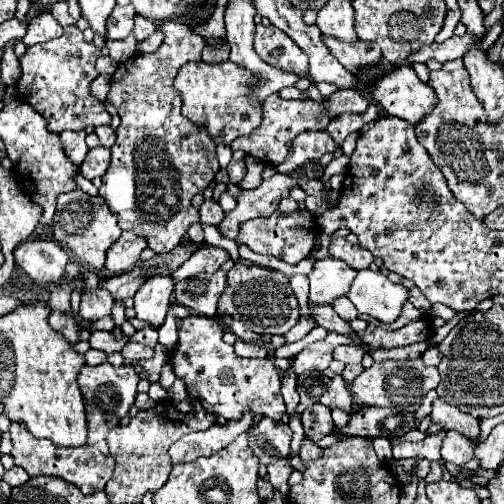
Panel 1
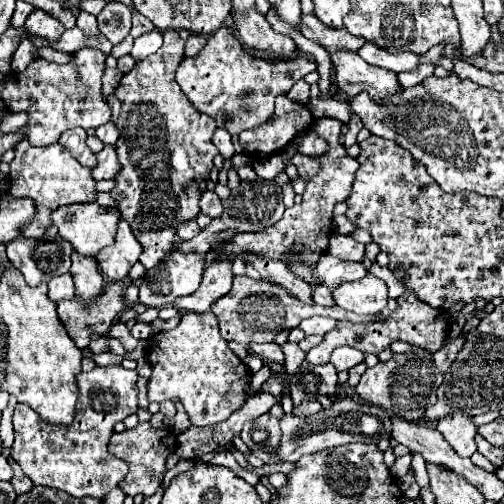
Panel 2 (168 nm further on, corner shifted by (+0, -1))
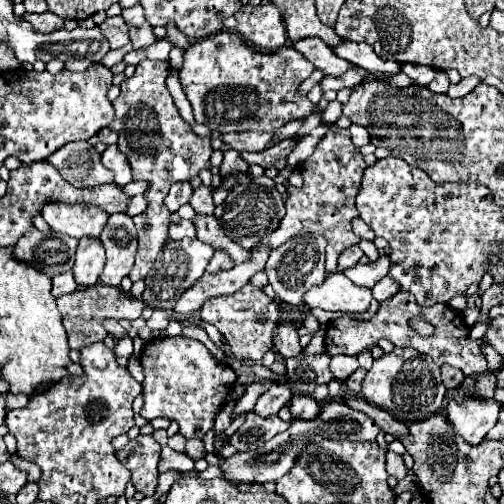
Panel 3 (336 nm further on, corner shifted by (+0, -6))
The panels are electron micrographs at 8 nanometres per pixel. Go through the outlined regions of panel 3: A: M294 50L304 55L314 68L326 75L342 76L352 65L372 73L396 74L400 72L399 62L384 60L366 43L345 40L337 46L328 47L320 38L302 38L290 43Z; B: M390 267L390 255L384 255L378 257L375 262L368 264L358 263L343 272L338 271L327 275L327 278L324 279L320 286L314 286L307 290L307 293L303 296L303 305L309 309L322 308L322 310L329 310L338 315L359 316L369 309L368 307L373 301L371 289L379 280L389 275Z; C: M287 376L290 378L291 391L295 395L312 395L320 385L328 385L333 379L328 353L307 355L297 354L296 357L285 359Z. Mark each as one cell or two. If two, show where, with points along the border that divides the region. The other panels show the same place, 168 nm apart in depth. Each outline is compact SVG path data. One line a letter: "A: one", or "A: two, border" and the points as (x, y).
A: two, border (331, 47), (337, 55), (347, 59), (352, 64)
B: two, border (343, 272), (357, 285), (370, 289)
C: one

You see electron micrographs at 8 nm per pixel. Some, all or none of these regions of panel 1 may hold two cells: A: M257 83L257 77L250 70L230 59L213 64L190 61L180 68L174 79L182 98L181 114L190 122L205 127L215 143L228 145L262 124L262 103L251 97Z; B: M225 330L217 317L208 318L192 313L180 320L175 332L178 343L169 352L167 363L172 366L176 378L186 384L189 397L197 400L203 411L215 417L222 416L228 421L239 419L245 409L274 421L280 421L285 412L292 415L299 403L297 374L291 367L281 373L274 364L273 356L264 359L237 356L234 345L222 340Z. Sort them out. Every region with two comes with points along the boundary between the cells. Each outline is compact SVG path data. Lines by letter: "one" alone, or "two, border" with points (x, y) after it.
A: one
B: two, border (281, 373), (280, 393), (287, 411)

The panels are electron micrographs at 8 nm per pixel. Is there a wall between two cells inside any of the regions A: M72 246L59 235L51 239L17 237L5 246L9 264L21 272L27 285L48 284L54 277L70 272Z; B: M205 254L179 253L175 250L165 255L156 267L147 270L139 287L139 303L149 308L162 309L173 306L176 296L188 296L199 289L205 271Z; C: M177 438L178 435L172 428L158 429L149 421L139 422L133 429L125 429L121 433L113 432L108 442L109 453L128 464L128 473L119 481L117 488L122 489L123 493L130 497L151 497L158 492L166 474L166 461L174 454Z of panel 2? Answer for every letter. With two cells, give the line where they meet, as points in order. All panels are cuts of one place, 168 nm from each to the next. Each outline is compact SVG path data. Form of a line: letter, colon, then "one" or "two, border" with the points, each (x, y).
A: one
B: one
C: one

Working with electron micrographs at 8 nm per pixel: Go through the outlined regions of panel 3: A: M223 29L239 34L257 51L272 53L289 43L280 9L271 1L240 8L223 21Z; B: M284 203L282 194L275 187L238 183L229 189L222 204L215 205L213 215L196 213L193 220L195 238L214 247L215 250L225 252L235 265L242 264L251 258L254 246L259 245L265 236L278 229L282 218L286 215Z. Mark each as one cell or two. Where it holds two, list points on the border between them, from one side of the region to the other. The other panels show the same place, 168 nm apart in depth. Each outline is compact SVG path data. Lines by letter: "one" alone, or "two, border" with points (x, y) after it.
A: one
B: two, border (214, 215), (221, 229), (233, 241), (236, 241), (250, 251)

